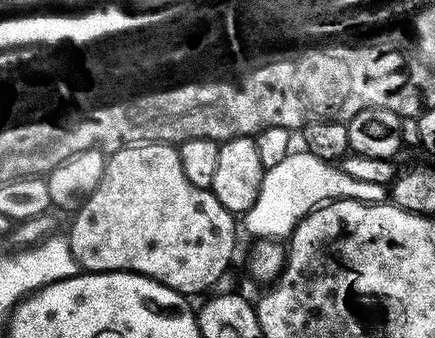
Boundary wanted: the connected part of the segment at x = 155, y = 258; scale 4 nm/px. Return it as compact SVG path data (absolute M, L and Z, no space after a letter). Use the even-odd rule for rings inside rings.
M136 142L131 146L125 146L120 148L116 152L111 153L107 157L106 163L104 165L104 173L102 174L102 182L98 182L98 186L90 193L88 199L84 201L83 204L80 205L79 208L75 209L74 215L76 216L72 220L72 229L69 232L66 232L66 239L68 241L68 245L70 246L70 250L74 254L74 258L76 259L77 265L85 272L137 272L138 274L142 274L143 276L149 276L152 280L157 280L158 282L162 282L166 286L170 286L170 290L174 290L175 292L181 292L183 296L187 296L189 298L195 298L199 292L207 293L209 290L207 288L212 288L216 283L219 282L220 279L224 276L224 271L227 270L228 267L232 264L232 255L236 252L236 226L238 230L238 220L237 217L230 210L226 210L226 206L222 206L222 202L218 202L218 198L214 195L212 191L207 188L199 188L198 186L194 186L194 182L190 182L190 178L186 178L186 173L182 171L182 162L180 161L180 153L177 151L175 147L171 143L168 142Z

